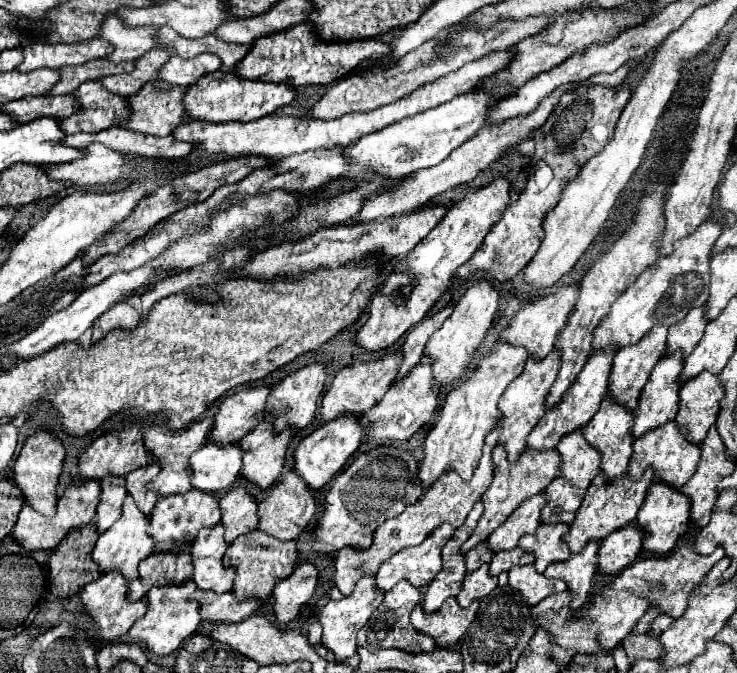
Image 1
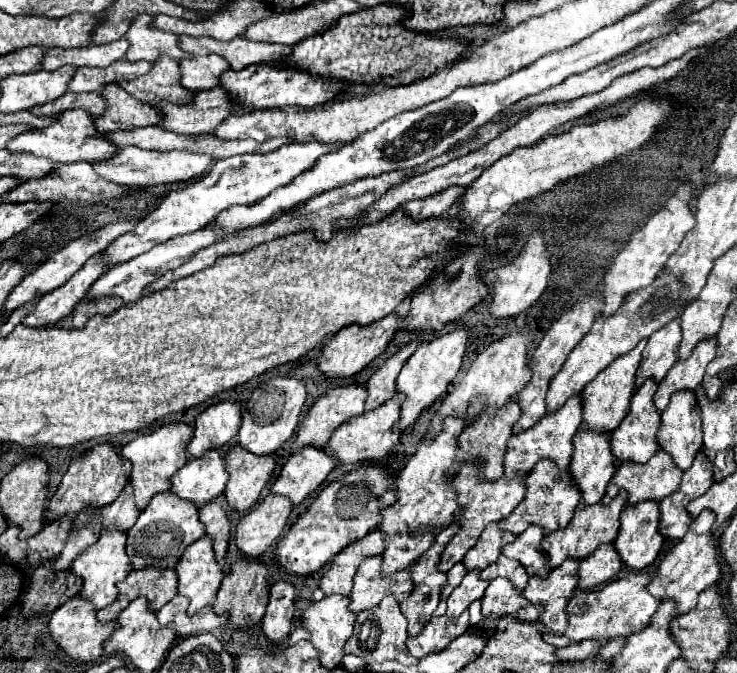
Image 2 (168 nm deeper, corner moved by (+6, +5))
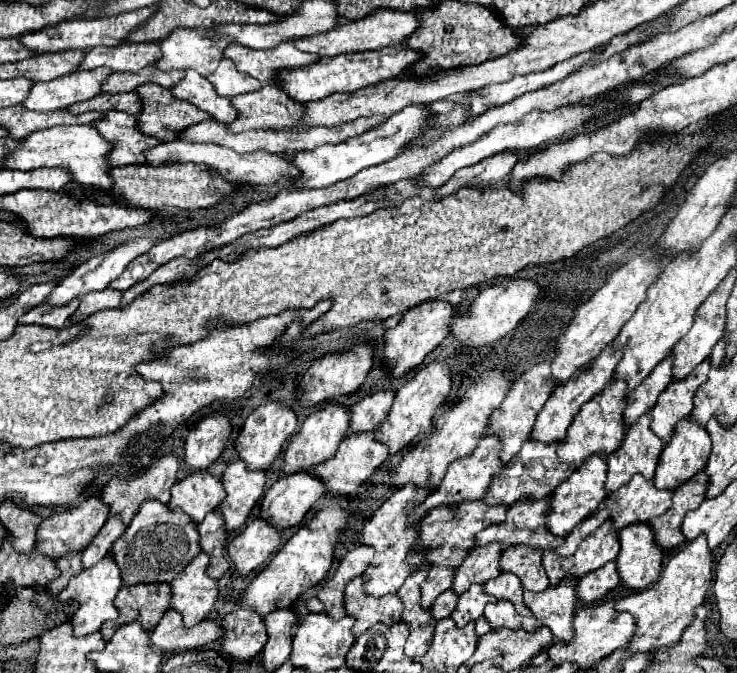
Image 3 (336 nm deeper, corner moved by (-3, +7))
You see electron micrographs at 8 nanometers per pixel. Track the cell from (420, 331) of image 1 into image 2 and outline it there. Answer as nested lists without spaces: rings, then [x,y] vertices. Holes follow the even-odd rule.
[[[409,343],[407,347],[399,349],[399,353],[395,353],[393,357],[387,359],[387,363],[375,371],[371,375],[371,379],[367,381],[365,389],[367,389],[367,403],[365,403],[365,409],[371,411],[375,407],[379,407],[379,403],[391,399],[395,395],[395,379],[401,371],[401,367],[405,365],[405,361],[409,359],[409,355],[417,349],[417,343]]]

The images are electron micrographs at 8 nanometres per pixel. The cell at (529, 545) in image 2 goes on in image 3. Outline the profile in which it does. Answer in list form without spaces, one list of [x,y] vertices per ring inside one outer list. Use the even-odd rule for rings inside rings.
[[[512,545],[500,557],[500,569],[522,577],[524,589],[544,591],[550,581],[542,567],[542,551],[528,545]]]

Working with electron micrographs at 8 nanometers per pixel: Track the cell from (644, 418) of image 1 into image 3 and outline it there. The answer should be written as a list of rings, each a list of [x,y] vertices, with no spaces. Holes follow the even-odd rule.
[[[648,411],[634,425],[630,425],[622,445],[608,455],[608,493],[630,481],[634,473],[642,473],[646,479],[654,477],[664,443],[650,429],[650,421],[652,415]]]

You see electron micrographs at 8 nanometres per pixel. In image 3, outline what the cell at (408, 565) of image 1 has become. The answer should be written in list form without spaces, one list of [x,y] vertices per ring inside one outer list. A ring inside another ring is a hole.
[[[360,575],[346,585],[346,609],[348,609],[348,615],[356,617],[356,623],[354,623],[356,637],[362,635],[370,625],[378,621],[384,621],[386,625],[400,621],[402,609],[404,609],[396,593],[390,593],[384,597],[372,597],[364,593],[364,583],[366,579]]]

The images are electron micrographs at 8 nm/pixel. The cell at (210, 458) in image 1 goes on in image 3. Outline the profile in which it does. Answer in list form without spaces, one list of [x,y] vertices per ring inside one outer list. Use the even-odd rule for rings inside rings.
[[[194,471],[192,475],[180,479],[172,487],[170,507],[180,507],[196,523],[200,523],[206,513],[214,511],[226,497],[222,481],[208,471]]]

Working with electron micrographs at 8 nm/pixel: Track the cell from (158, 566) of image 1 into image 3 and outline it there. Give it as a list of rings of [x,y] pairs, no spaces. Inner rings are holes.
[[[138,583],[134,587],[124,585],[114,601],[114,605],[118,605],[120,617],[116,621],[108,621],[102,625],[102,637],[108,641],[120,625],[130,623],[136,617],[142,619],[144,629],[154,629],[162,615],[168,611],[170,599],[170,583]]]

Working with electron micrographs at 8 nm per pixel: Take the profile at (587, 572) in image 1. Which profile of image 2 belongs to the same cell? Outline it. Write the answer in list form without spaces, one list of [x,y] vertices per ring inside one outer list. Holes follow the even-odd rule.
[[[567,559],[561,567],[553,569],[547,579],[531,577],[527,587],[525,587],[525,593],[523,593],[529,603],[543,607],[543,611],[539,615],[539,621],[543,625],[547,625],[555,635],[565,633],[565,627],[567,627],[567,601],[571,599],[571,595],[577,589],[577,569],[579,569],[579,561],[577,559]]]

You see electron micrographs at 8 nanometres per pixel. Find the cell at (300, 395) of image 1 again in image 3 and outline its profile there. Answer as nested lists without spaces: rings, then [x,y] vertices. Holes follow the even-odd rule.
[[[270,401],[266,405],[260,405],[258,409],[254,409],[244,427],[240,429],[240,435],[236,439],[236,449],[240,459],[250,467],[250,469],[268,469],[272,465],[272,461],[278,457],[278,453],[282,451],[282,445],[296,433],[298,427],[298,419],[296,419],[296,411],[294,407],[290,407],[284,401]]]

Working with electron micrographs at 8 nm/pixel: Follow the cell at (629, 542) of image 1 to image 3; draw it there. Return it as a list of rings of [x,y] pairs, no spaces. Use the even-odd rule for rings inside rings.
[[[610,561],[610,565],[604,565],[594,573],[586,573],[586,577],[582,577],[576,585],[576,595],[582,601],[592,603],[592,601],[604,599],[618,585],[620,585],[620,575],[618,575],[616,563]]]

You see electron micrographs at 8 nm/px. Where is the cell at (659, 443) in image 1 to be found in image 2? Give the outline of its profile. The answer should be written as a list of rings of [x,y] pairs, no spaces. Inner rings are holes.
[[[657,451],[645,465],[621,463],[613,479],[609,481],[603,503],[609,503],[621,489],[627,491],[627,503],[661,501],[677,491],[683,471],[675,467],[673,459],[665,451]]]

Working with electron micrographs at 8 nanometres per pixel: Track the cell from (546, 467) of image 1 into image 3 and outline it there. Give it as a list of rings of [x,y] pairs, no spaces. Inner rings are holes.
[[[482,499],[464,501],[458,505],[438,505],[436,509],[430,511],[430,517],[426,517],[426,525],[422,525],[422,541],[426,541],[426,545],[434,545],[434,553],[430,553],[430,557],[422,561],[422,565],[426,563],[432,565],[426,581],[422,583],[422,605],[424,607],[430,607],[434,599],[452,585],[460,563],[476,545],[476,533],[494,523],[504,521],[506,513],[508,513],[506,505],[486,505],[486,501]]]

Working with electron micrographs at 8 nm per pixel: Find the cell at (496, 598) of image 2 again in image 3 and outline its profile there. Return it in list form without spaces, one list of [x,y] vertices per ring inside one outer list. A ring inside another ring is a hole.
[[[506,599],[488,603],[484,609],[484,617],[490,621],[492,627],[508,627],[508,629],[522,629],[522,631],[538,629],[536,617],[522,617],[520,613],[516,613],[516,607]]]

